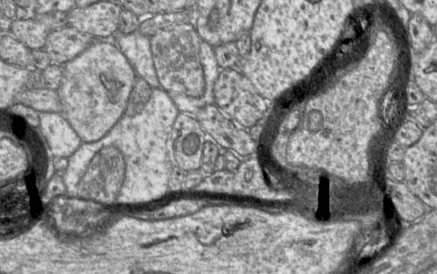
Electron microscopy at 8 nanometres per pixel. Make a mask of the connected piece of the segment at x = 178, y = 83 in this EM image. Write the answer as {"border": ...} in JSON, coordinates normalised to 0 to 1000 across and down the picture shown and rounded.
{"border":[[[412,84],[343,135],[352,245],[368,321],[437,354],[458,354],[469,328],[469,285],[458,223],[460,142],[439,84]]]}

